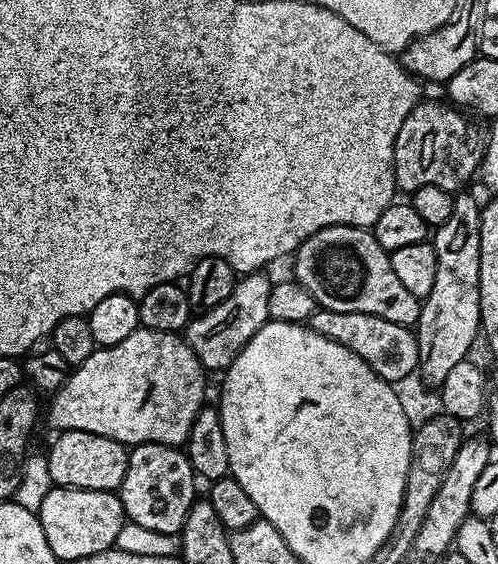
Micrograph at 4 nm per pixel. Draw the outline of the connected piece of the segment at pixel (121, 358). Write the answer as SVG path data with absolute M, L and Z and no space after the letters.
M136 330L112 347L96 349L82 364L74 367L67 379L51 396L46 419L57 432L85 431L110 437L125 445L161 443L183 448L200 408L205 406L204 378L206 372L191 347L179 334L170 331Z

